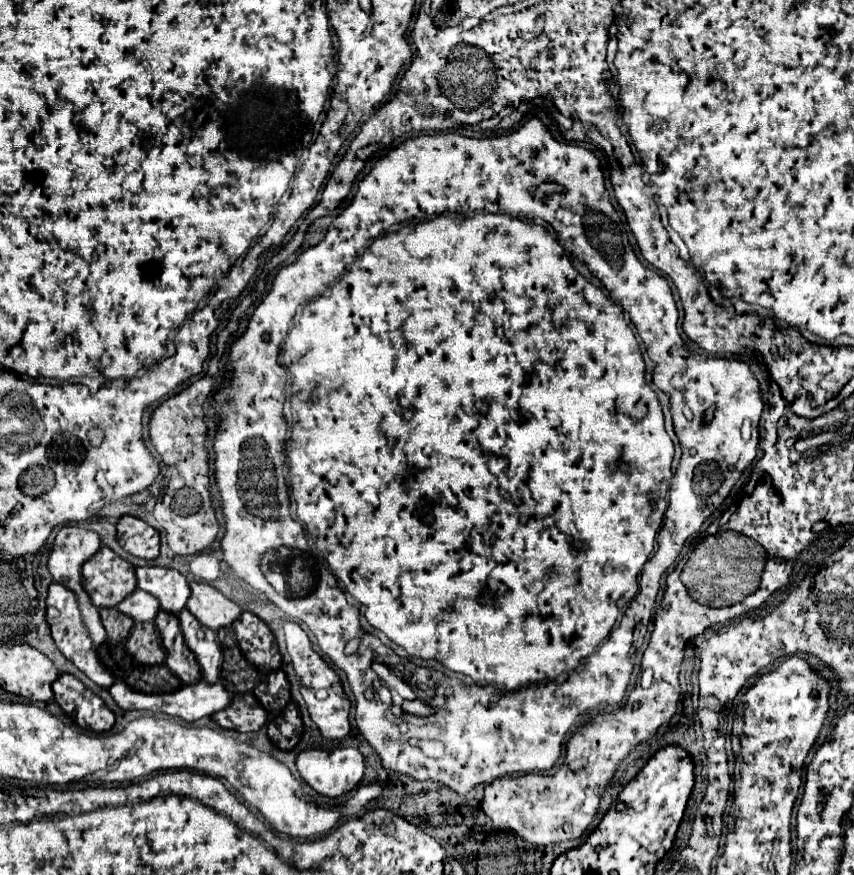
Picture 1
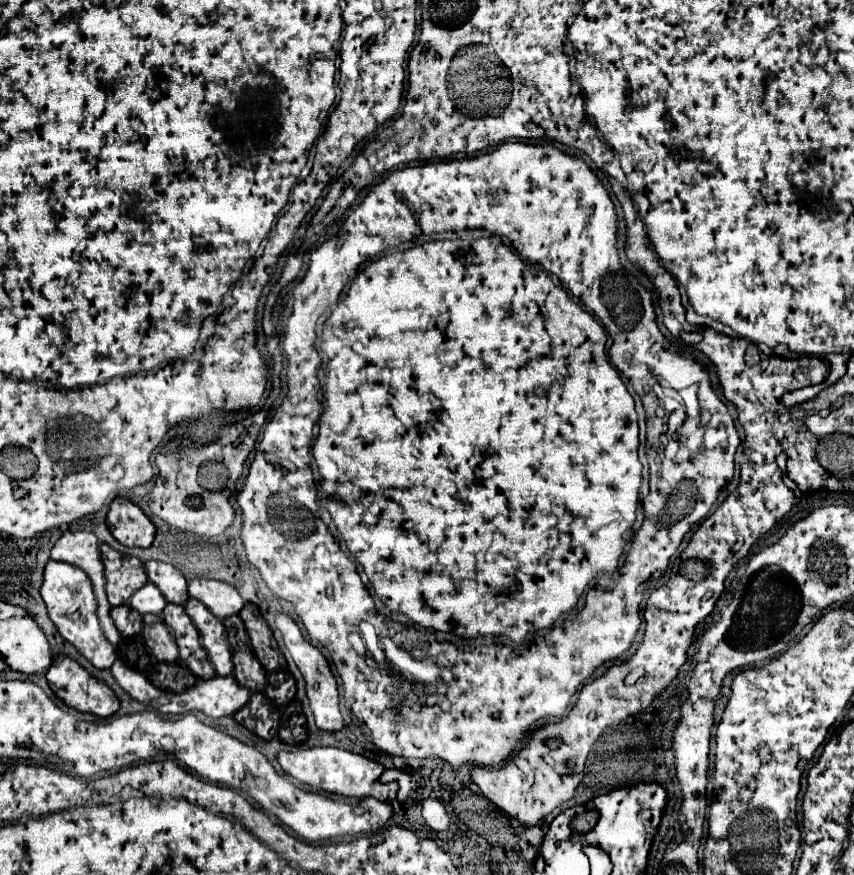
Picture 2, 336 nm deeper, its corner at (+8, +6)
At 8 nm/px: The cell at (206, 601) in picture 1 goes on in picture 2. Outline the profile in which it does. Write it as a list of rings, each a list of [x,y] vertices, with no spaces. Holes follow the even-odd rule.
[[[192,580],[188,584],[188,592],[192,598],[204,602],[208,610],[220,620],[238,614],[244,606],[244,600],[236,592],[234,586],[220,580]]]

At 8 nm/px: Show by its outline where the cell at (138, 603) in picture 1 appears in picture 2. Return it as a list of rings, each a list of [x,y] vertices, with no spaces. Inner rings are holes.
[[[148,582],[146,586],[142,586],[130,598],[130,606],[134,610],[138,610],[140,614],[160,614],[166,604],[168,604],[166,598],[162,596],[162,592],[152,582]]]

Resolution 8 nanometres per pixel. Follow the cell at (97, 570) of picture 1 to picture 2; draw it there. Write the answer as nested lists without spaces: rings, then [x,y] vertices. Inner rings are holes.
[[[102,544],[102,562],[106,566],[108,602],[112,606],[126,604],[130,596],[148,582],[142,560],[128,554],[120,554],[108,544]]]

